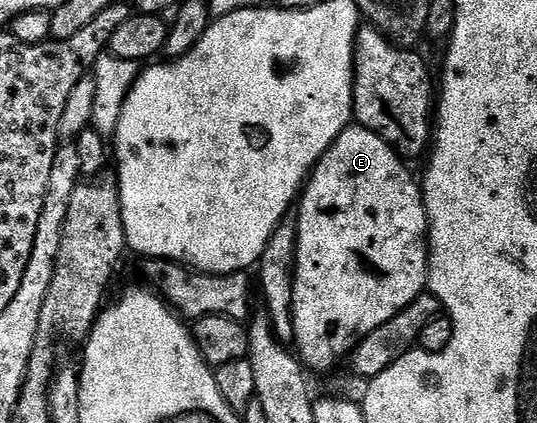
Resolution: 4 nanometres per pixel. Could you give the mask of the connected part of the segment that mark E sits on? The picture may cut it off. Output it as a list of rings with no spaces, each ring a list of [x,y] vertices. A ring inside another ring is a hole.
[[[354,123],[346,128],[332,143],[332,147],[314,166],[301,194],[300,204],[296,209],[298,218],[298,250],[294,260],[294,290],[292,291],[292,311],[294,312],[294,339],[297,356],[307,370],[315,369],[318,373],[326,373],[338,365],[341,357],[349,358],[358,344],[376,327],[388,323],[404,307],[408,307],[417,297],[421,297],[428,285],[430,255],[428,252],[428,226],[426,224],[426,207],[422,203],[422,191],[419,182],[414,181],[412,174],[406,170],[407,162],[403,160],[397,149],[370,129],[363,129]]]

